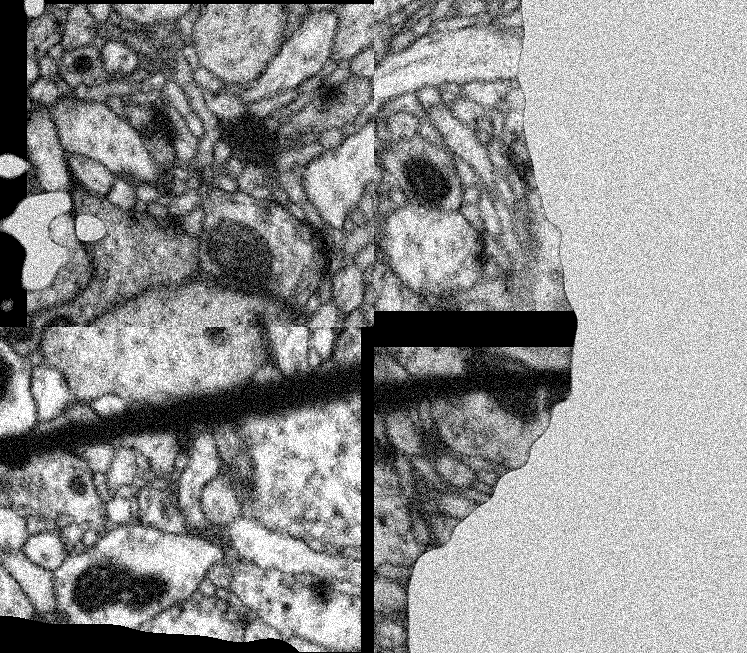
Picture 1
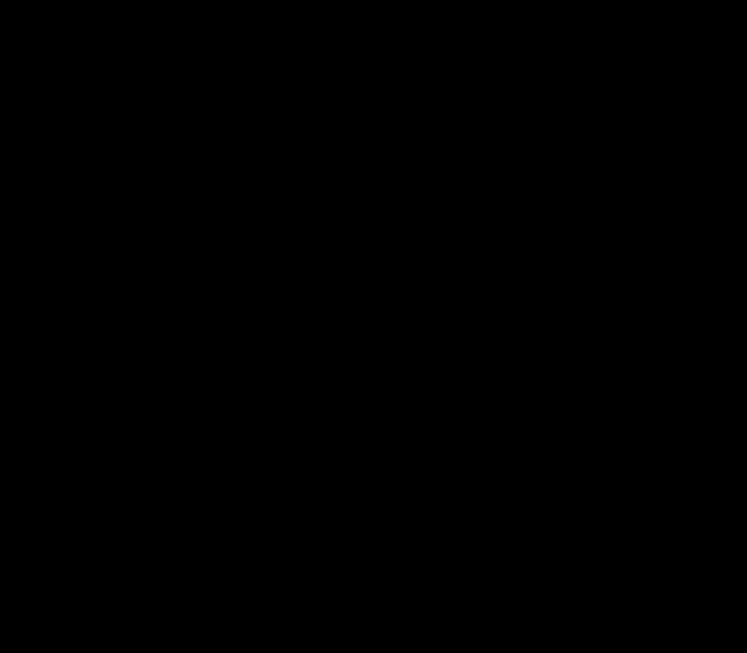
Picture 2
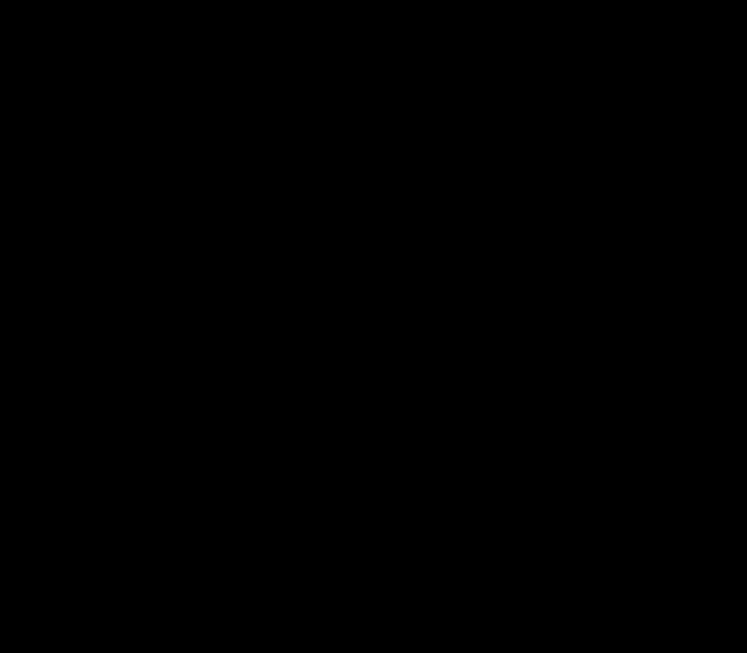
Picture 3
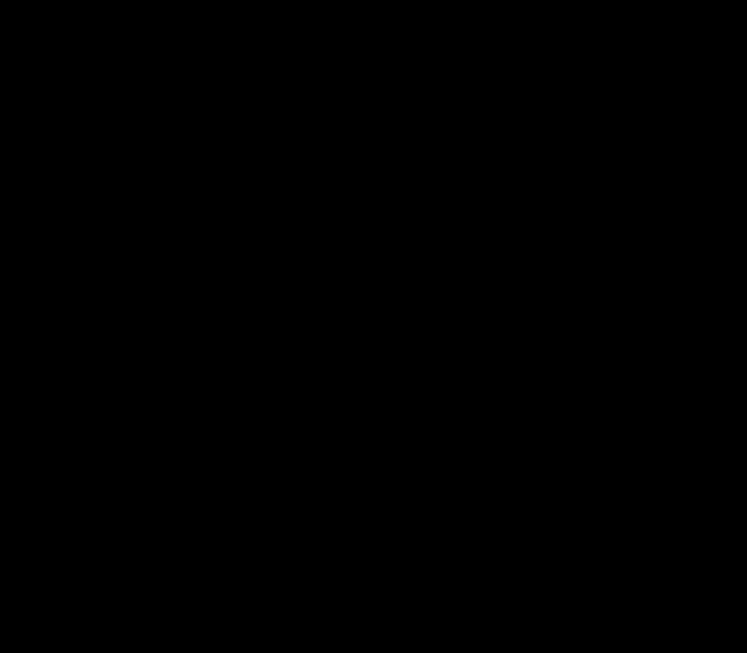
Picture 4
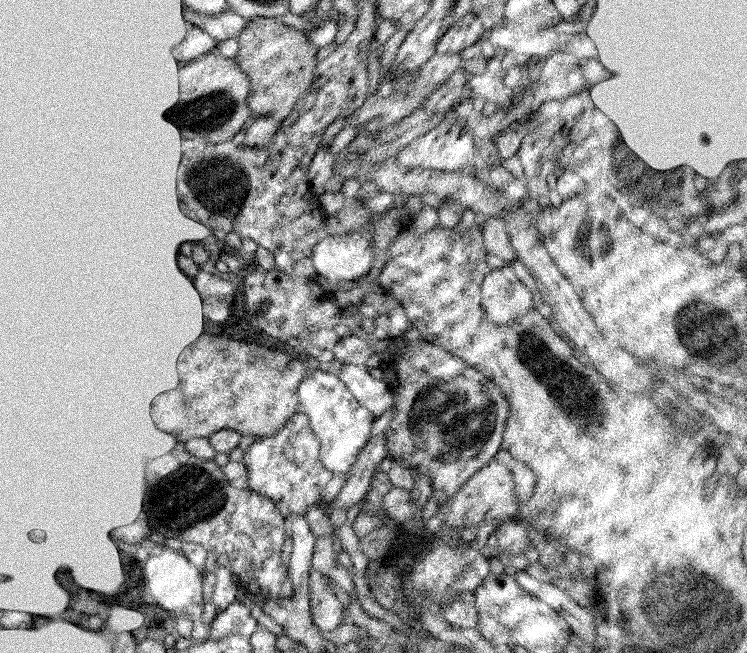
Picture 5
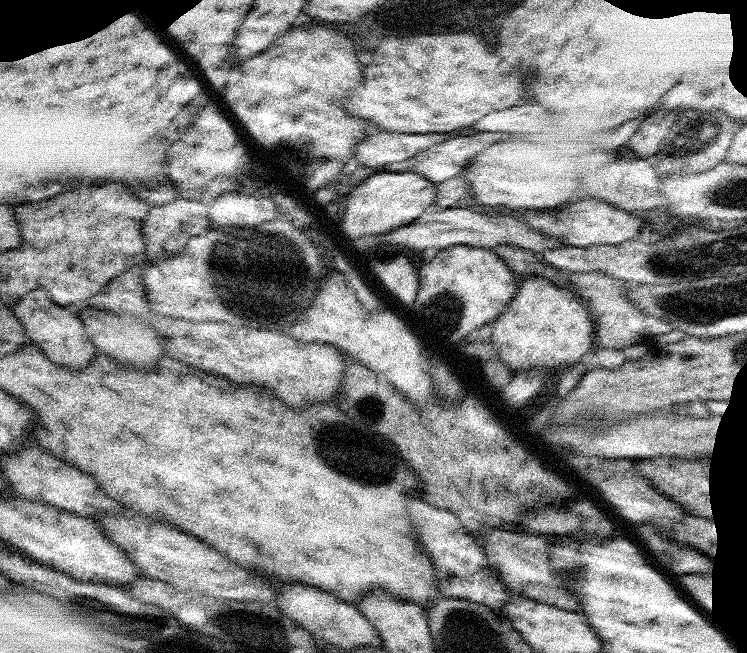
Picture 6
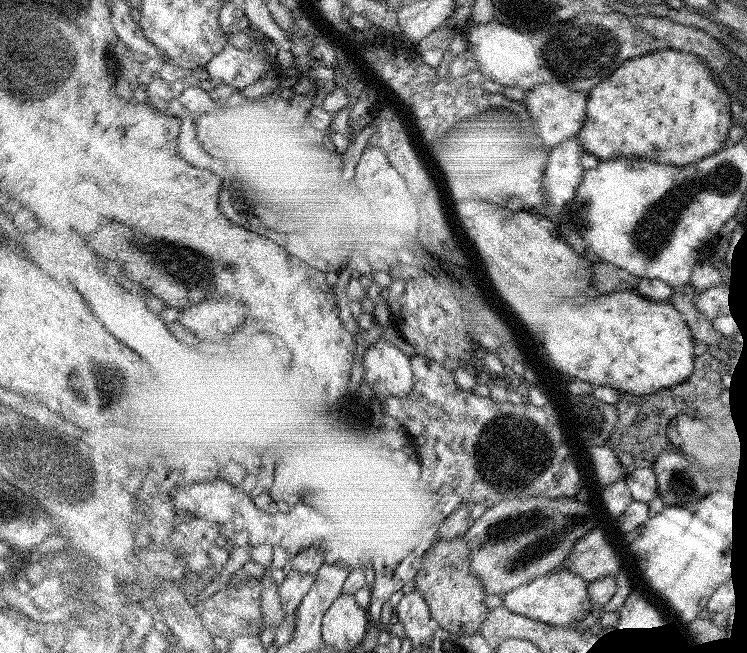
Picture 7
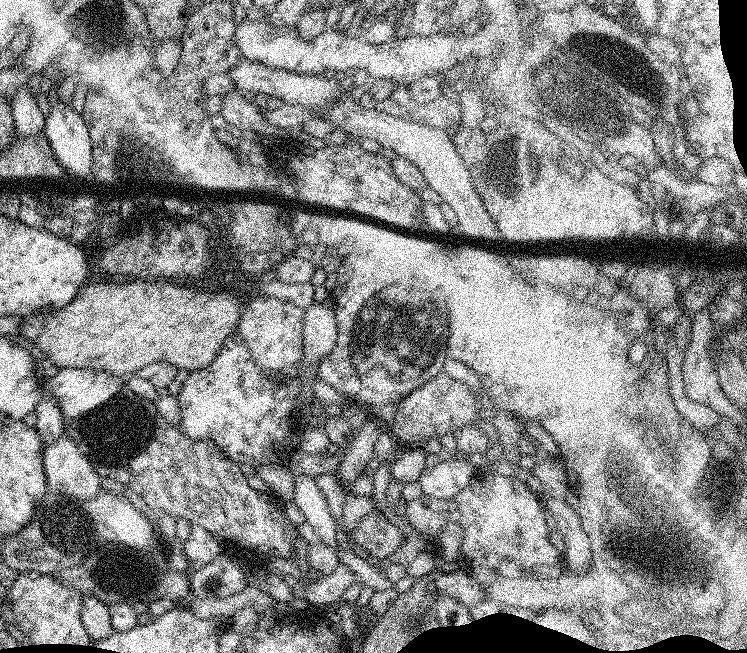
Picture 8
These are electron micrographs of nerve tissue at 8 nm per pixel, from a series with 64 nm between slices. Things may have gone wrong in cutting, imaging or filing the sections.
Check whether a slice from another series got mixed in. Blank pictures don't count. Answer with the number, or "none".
6

